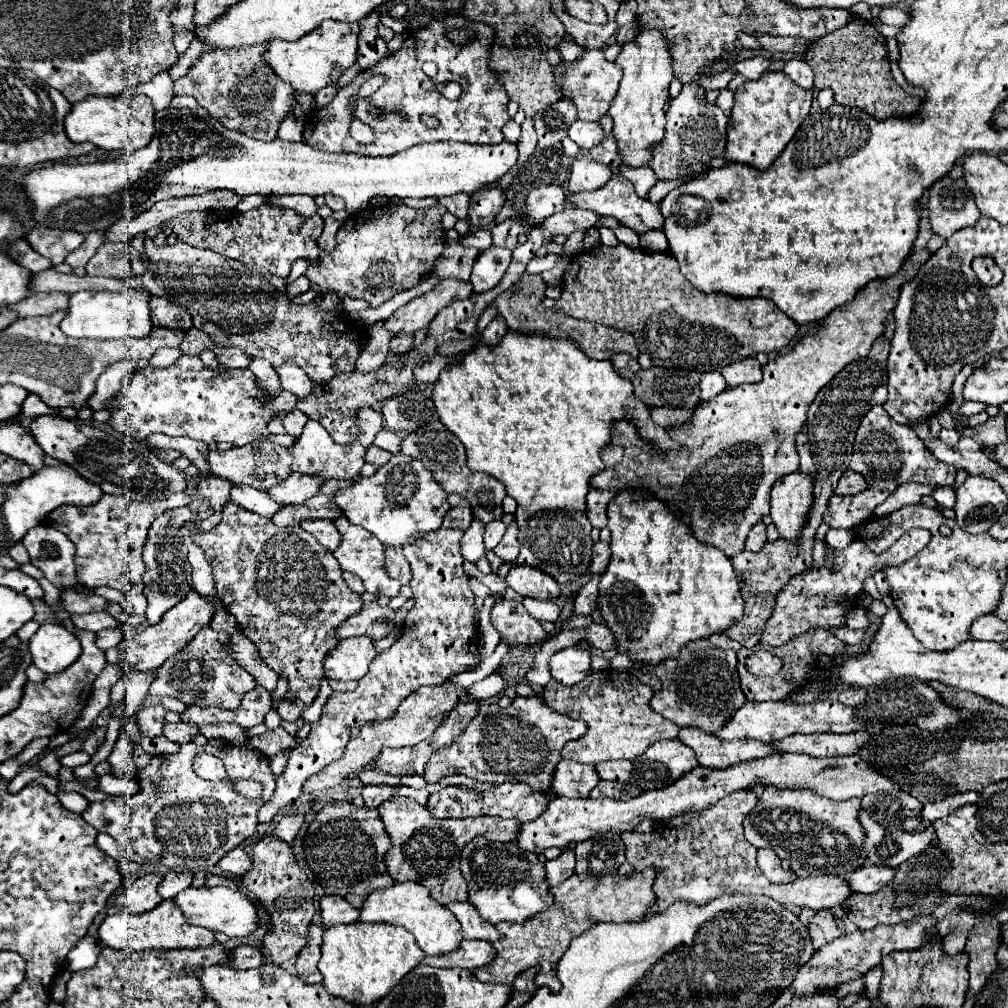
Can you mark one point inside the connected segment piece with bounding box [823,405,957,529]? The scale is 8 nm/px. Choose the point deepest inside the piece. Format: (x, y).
(887, 455)

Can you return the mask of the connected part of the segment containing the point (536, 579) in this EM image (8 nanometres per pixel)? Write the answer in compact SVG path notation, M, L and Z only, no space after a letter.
M513 567L505 577L507 585L515 589L521 597L535 597L535 599L557 599L561 595L559 585L549 579L549 575L541 573L535 567Z

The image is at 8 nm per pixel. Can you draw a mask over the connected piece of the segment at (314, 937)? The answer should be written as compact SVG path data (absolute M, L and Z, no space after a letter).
M309 925L309 943L307 947L299 953L295 969L297 969L297 977L305 983L321 983L321 971L317 969L319 957L321 957L321 935L323 929L317 925Z

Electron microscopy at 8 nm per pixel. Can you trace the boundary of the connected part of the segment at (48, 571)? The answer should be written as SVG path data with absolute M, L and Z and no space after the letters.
M39 525L27 531L21 539L29 551L31 563L41 569L43 577L57 589L73 589L77 585L75 577L75 545L53 527Z

